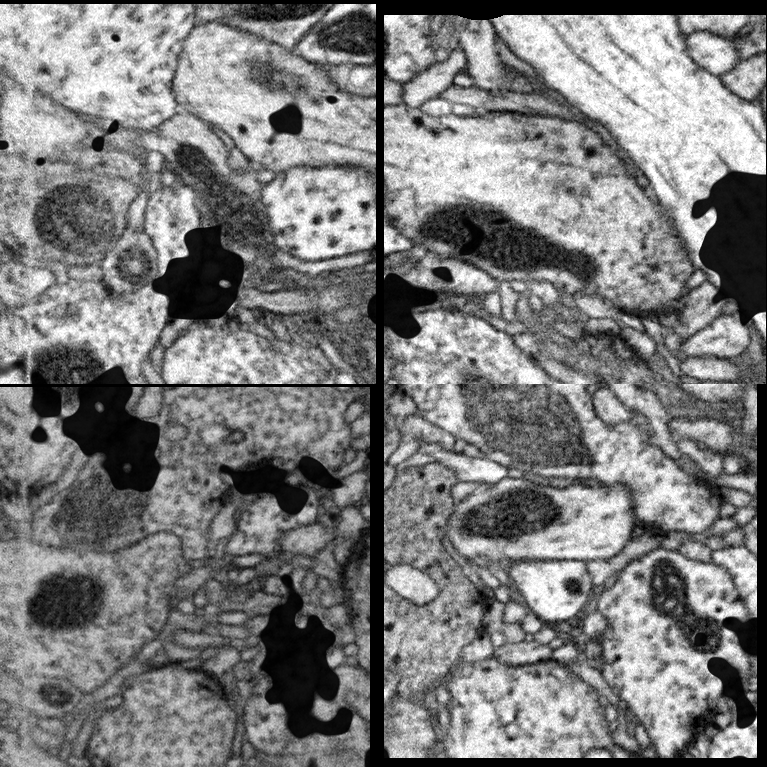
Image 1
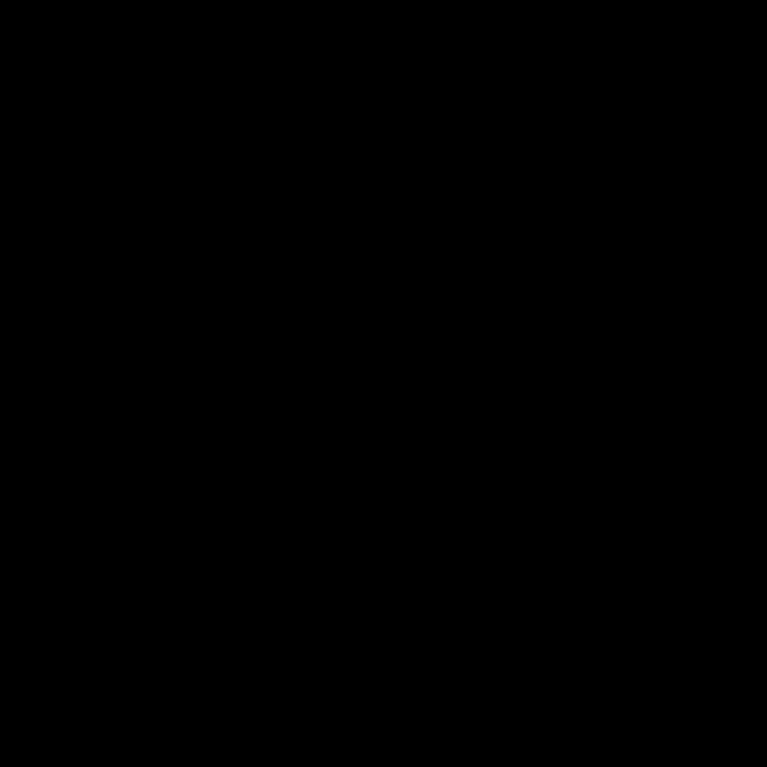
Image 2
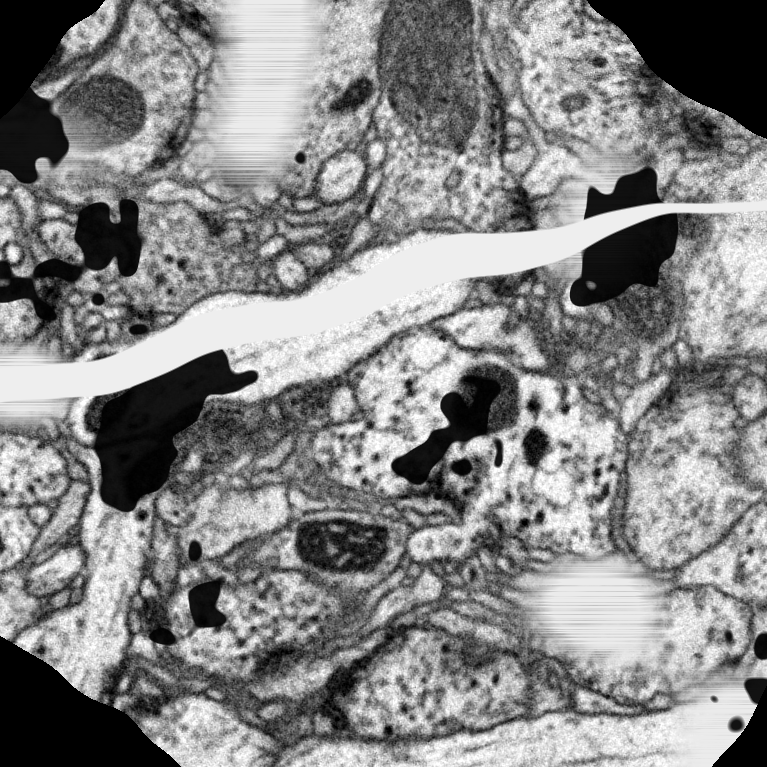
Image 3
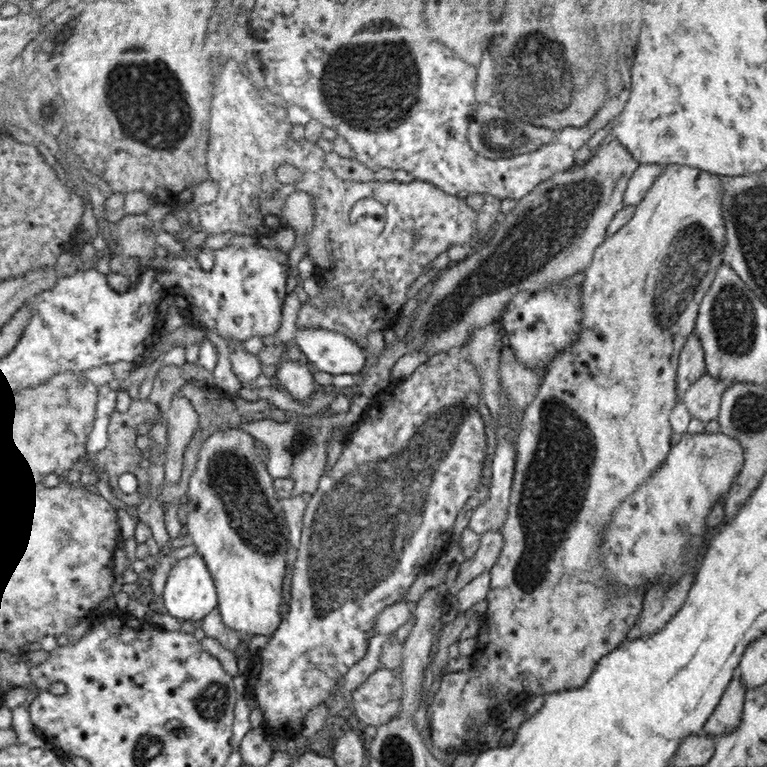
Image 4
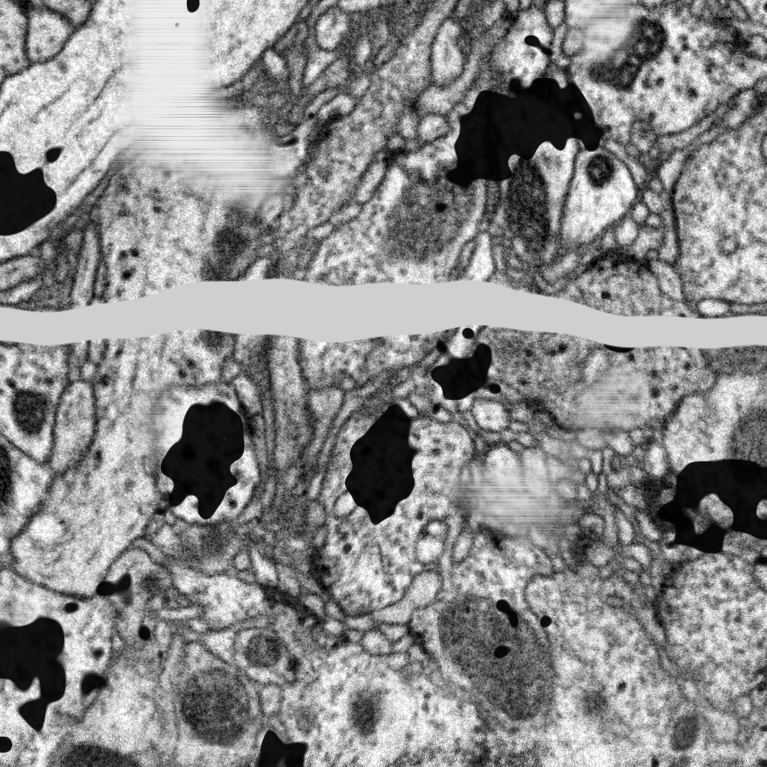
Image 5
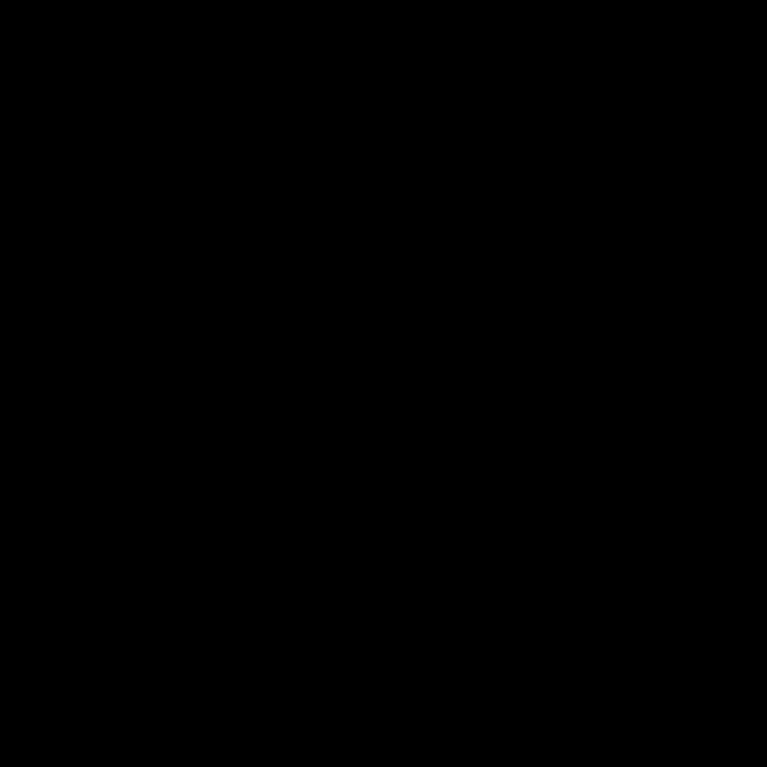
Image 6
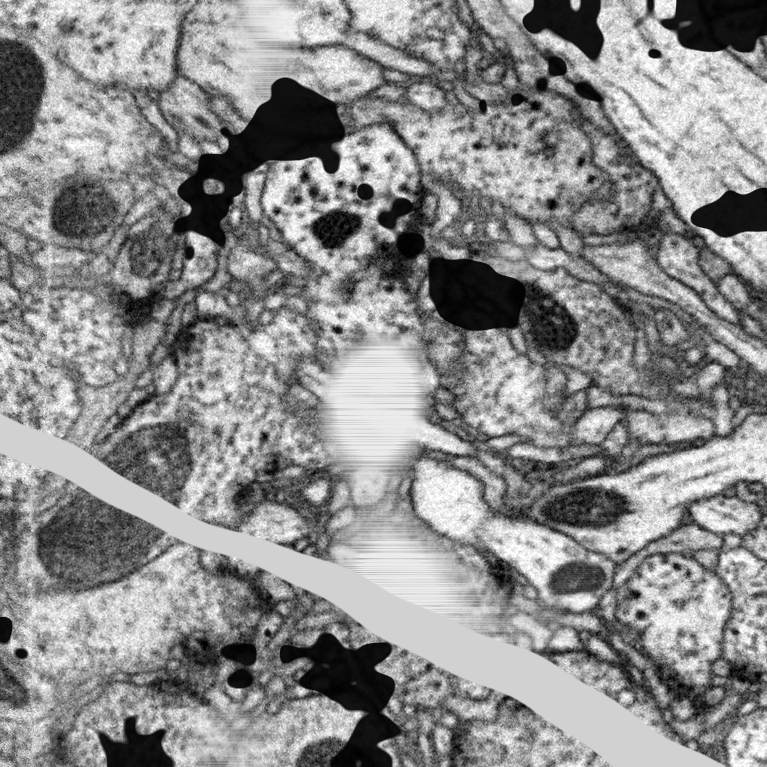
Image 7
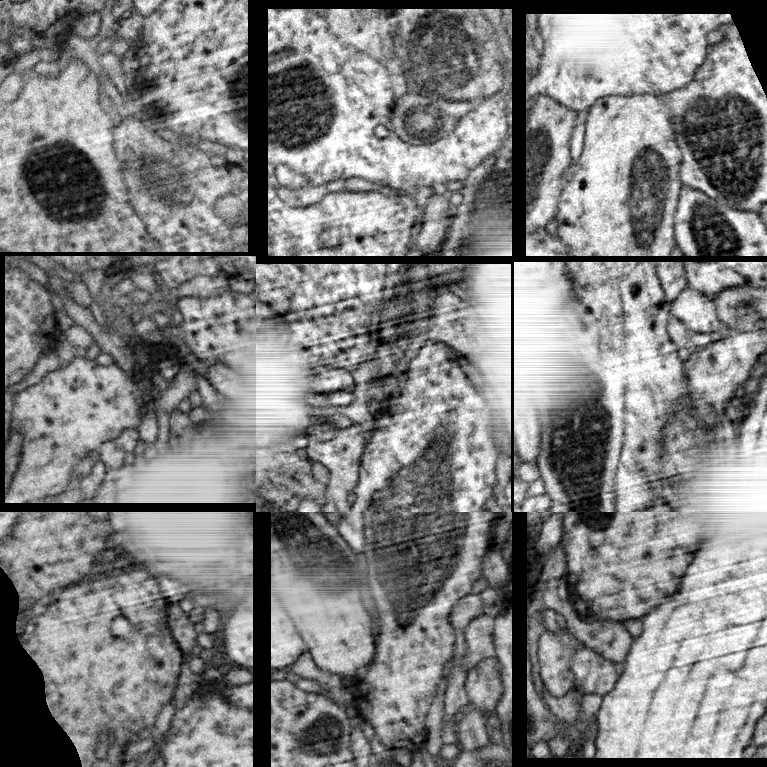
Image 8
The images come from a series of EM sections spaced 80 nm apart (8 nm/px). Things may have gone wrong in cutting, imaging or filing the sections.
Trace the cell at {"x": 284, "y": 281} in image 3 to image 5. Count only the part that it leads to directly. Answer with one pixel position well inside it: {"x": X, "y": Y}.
{"x": 491, "y": 414}

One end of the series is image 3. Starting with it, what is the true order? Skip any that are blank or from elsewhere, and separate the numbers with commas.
3, 7, 5, 1, 8, 4

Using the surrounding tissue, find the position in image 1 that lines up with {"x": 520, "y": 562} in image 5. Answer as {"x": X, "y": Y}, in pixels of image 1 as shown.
{"x": 197, "y": 526}

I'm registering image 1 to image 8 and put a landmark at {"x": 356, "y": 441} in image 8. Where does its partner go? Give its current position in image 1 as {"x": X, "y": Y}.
{"x": 409, "y": 416}

